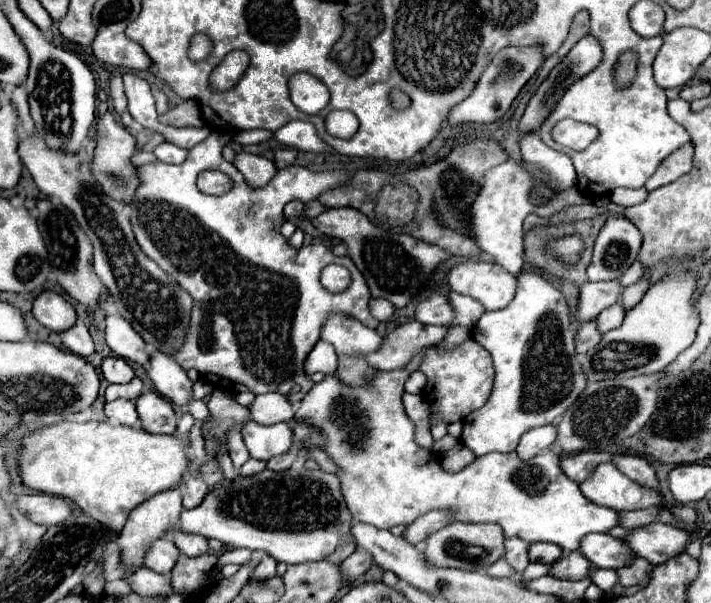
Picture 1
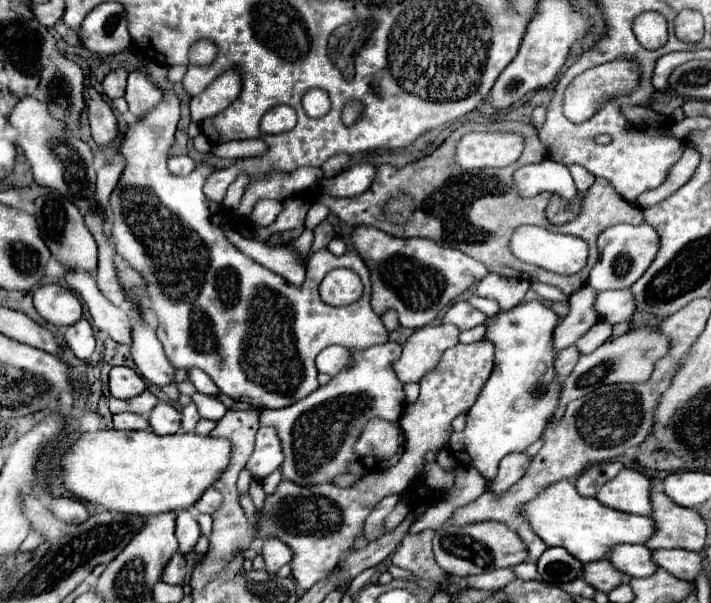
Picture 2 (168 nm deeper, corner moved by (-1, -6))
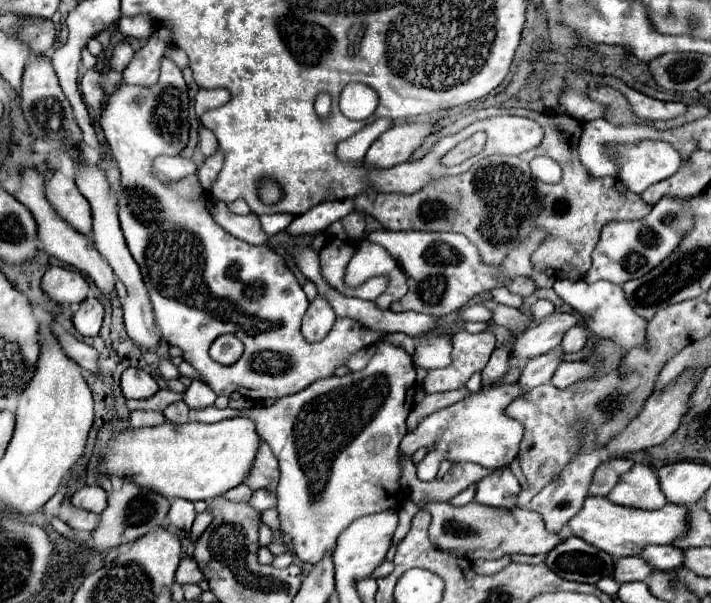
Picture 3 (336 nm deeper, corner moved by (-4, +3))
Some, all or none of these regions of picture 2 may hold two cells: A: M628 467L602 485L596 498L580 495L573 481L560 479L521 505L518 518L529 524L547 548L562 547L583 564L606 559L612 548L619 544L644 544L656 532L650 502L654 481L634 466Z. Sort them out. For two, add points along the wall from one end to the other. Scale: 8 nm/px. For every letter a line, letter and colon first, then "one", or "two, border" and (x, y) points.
A: two, border (595, 498), (606, 506), (618, 508), (621, 511), (650, 516)

